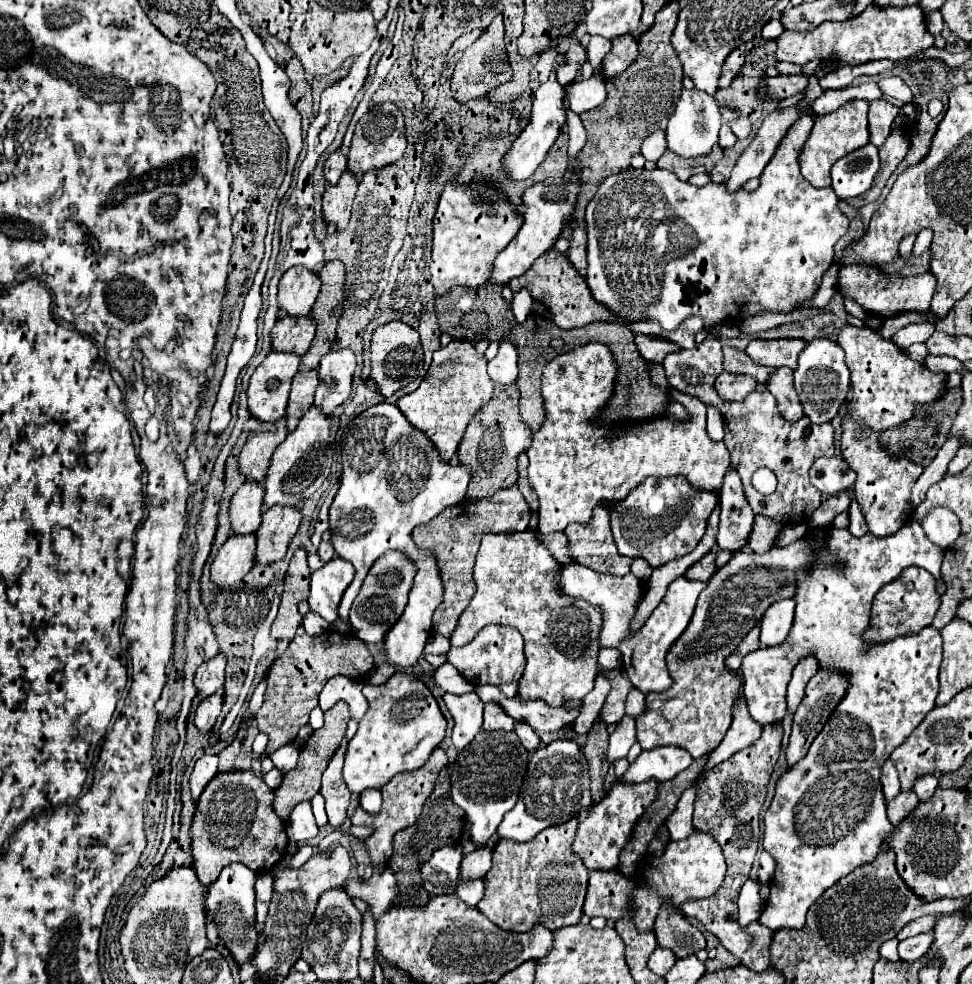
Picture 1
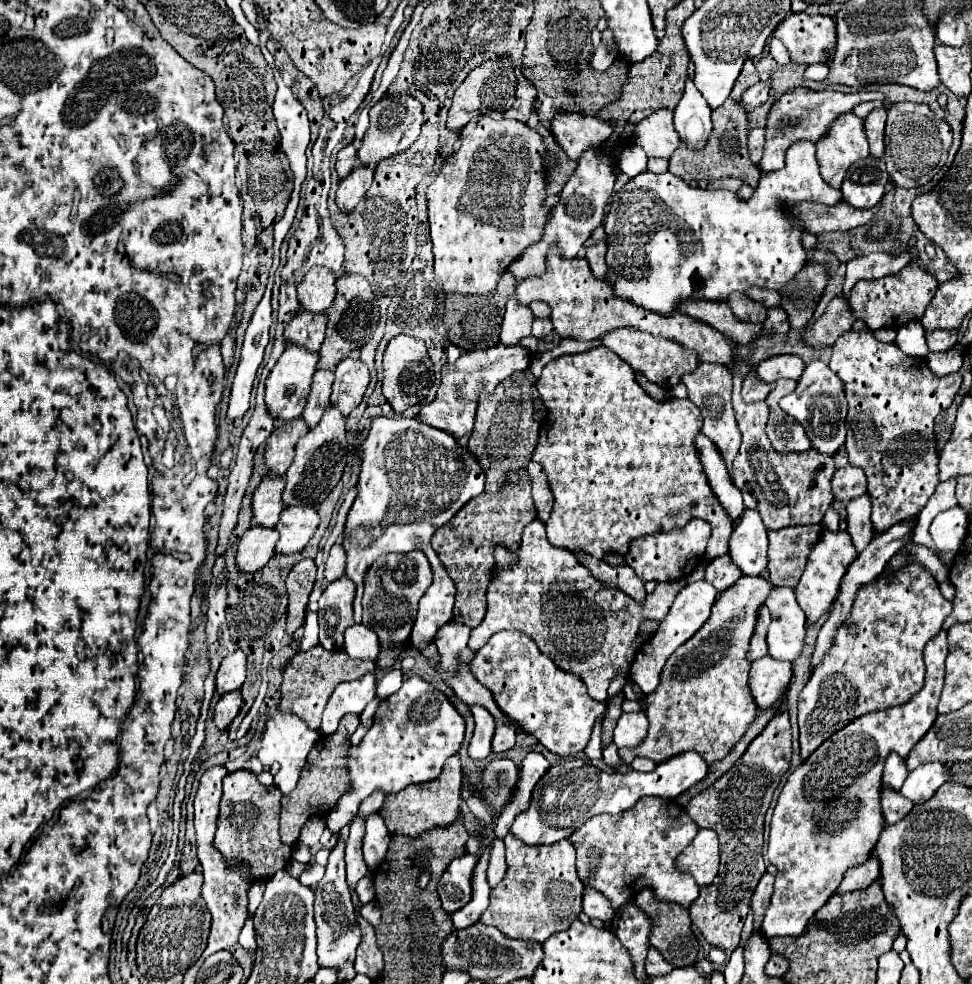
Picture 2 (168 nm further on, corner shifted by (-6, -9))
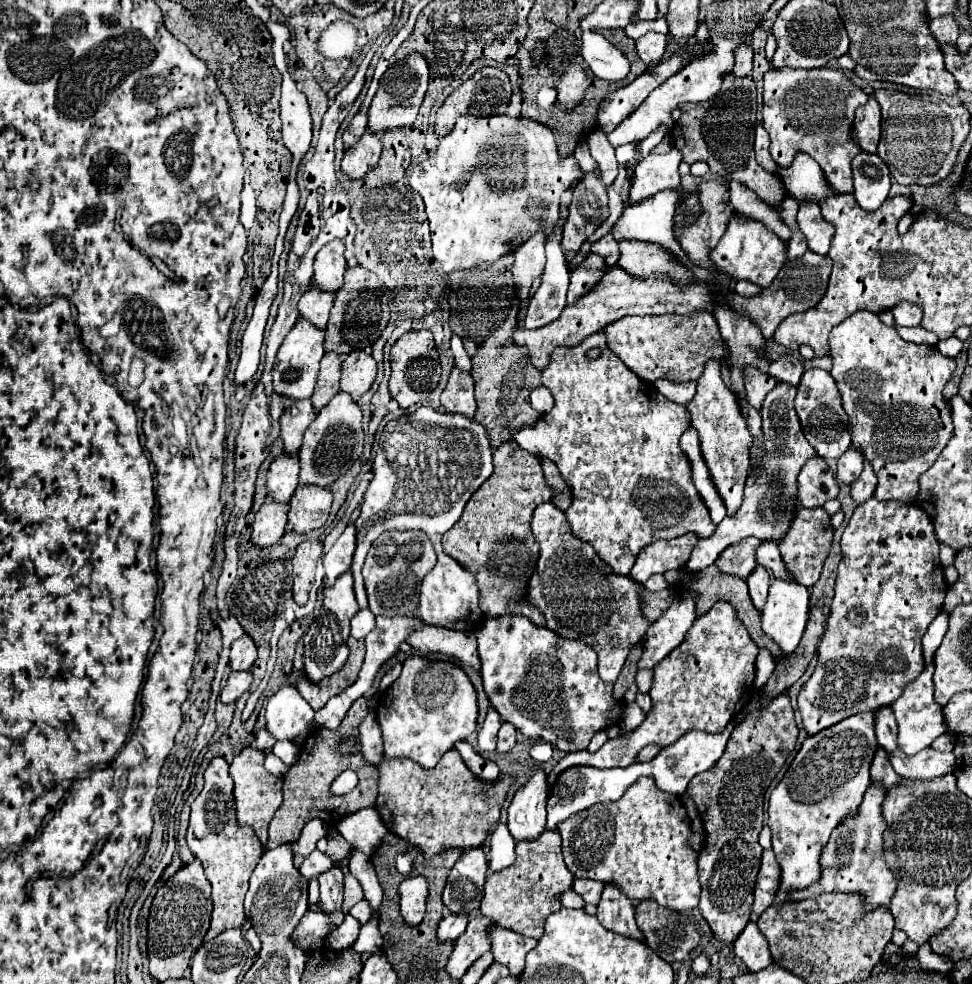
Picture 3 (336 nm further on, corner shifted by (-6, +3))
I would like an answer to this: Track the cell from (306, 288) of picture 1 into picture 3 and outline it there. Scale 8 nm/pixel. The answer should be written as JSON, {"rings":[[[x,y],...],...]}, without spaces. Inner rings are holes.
{"rings":[[[341,240],[329,242],[325,244],[317,256],[315,256],[315,264],[313,264],[313,286],[319,286],[319,290],[329,290],[329,292],[337,292],[343,284],[343,274],[345,274],[345,246]]]}

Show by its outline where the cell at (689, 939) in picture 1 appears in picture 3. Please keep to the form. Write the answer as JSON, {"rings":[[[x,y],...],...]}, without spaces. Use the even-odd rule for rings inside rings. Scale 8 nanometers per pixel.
{"rings":[[[643,900],[643,902],[639,902],[639,906],[635,910],[635,920],[637,920],[637,926],[645,934],[647,946],[659,958],[663,958],[663,960],[667,960],[671,964],[687,960],[689,954],[691,954],[691,950],[695,950],[699,946],[699,932],[691,924],[691,920],[687,916],[683,916],[681,912],[673,912],[673,910],[667,910],[663,906],[659,906],[655,900]]]}

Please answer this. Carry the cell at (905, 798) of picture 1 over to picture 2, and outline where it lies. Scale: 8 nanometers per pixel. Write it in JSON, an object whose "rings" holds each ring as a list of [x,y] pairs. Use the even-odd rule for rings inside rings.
{"rings":[[[883,786],[883,790],[881,790],[881,810],[883,810],[883,818],[885,818],[887,824],[893,824],[893,822],[899,822],[901,818],[905,818],[911,808],[913,808],[911,800],[903,798],[903,794],[899,794],[897,790]]]}

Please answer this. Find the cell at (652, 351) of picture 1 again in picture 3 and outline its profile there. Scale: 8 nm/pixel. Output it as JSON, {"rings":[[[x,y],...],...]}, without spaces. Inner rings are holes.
{"rings":[[[707,312],[695,316],[627,316],[619,318],[619,322],[611,322],[611,326],[603,328],[603,332],[607,336],[607,348],[613,350],[645,382],[655,382],[659,378],[673,382],[697,380],[707,360],[723,360],[727,354],[715,316]]]}

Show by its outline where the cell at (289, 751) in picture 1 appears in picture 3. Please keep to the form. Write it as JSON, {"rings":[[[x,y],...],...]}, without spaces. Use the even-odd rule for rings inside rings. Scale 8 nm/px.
{"rings":[[[288,740],[277,741],[272,747],[272,753],[291,767],[299,757],[299,746]]]}

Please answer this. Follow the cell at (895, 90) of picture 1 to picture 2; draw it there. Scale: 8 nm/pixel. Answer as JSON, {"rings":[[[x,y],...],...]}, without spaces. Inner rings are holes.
{"rings":[[[791,88],[787,90],[773,106],[771,112],[767,116],[767,142],[765,142],[765,154],[761,160],[761,172],[771,172],[771,170],[779,170],[785,166],[785,152],[791,144],[799,142],[799,140],[809,140],[809,142],[817,142],[823,134],[827,134],[827,130],[831,128],[831,124],[841,116],[851,112],[857,104],[867,102],[867,100],[885,100],[883,94],[879,92],[857,92],[857,94],[843,94],[837,92],[833,88],[827,90],[809,90],[809,88]]]}

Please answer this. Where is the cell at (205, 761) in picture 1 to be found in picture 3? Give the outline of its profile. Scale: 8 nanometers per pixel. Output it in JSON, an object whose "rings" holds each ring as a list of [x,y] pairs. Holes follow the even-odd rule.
{"rings":[[[217,756],[209,762],[205,770],[205,786],[201,794],[191,804],[191,822],[187,828],[187,844],[189,850],[201,860],[205,868],[205,876],[211,882],[211,900],[213,911],[211,926],[203,941],[219,936],[223,930],[241,928],[245,922],[243,900],[247,894],[247,882],[251,878],[251,870],[255,870],[263,850],[259,838],[251,828],[239,828],[235,820],[235,800],[233,800],[233,780],[227,772],[229,764],[225,758]]]}

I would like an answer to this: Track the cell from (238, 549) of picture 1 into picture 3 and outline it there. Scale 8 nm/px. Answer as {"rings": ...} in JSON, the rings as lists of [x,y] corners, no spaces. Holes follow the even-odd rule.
{"rings":[[[265,500],[265,504],[255,514],[255,522],[251,526],[251,540],[255,546],[267,548],[279,542],[279,538],[285,534],[287,510],[287,504]]]}

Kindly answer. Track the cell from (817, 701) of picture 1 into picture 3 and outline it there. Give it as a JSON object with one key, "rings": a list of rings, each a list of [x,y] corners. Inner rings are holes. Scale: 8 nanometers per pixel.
{"rings":[[[871,498],[871,502],[857,506],[843,532],[841,550],[843,560],[837,568],[835,598],[827,630],[819,644],[817,666],[797,698],[803,726],[809,736],[853,714],[887,706],[903,694],[905,686],[923,672],[921,638],[931,620],[943,610],[947,592],[943,566],[939,562],[939,542],[931,518],[927,518],[927,514],[915,504],[899,500],[879,502],[877,498]]]}

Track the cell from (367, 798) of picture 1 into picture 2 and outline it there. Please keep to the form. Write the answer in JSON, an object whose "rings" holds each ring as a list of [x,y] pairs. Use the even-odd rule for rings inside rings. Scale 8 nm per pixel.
{"rings":[[[369,814],[367,816],[367,832],[363,838],[363,854],[365,854],[365,862],[367,862],[371,872],[385,858],[389,840],[391,838],[389,838],[389,832],[385,828],[383,818],[379,814]]]}

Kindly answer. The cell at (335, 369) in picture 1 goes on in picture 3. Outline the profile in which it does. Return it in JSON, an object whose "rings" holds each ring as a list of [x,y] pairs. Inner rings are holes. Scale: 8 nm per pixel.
{"rings":[[[353,350],[343,360],[343,376],[341,376],[341,390],[351,394],[357,400],[363,392],[367,392],[377,376],[377,364],[371,354],[363,350]]]}

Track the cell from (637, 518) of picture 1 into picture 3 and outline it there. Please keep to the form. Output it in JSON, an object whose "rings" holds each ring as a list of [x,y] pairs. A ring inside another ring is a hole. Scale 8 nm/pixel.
{"rings":[[[685,534],[683,538],[669,538],[653,542],[645,546],[635,560],[631,570],[631,578],[637,582],[645,582],[653,574],[663,574],[667,570],[677,570],[687,564],[691,550],[699,542],[697,534]]]}

